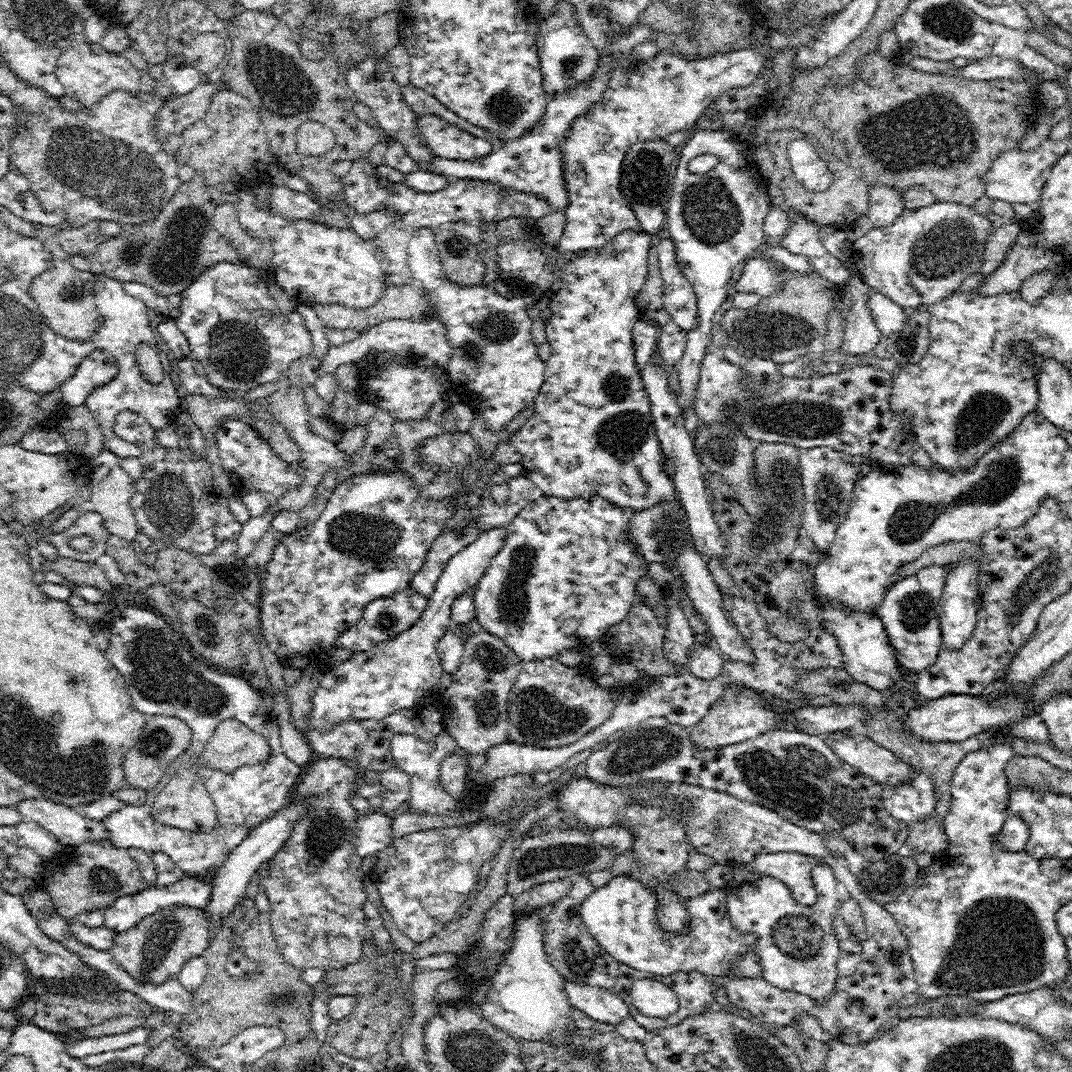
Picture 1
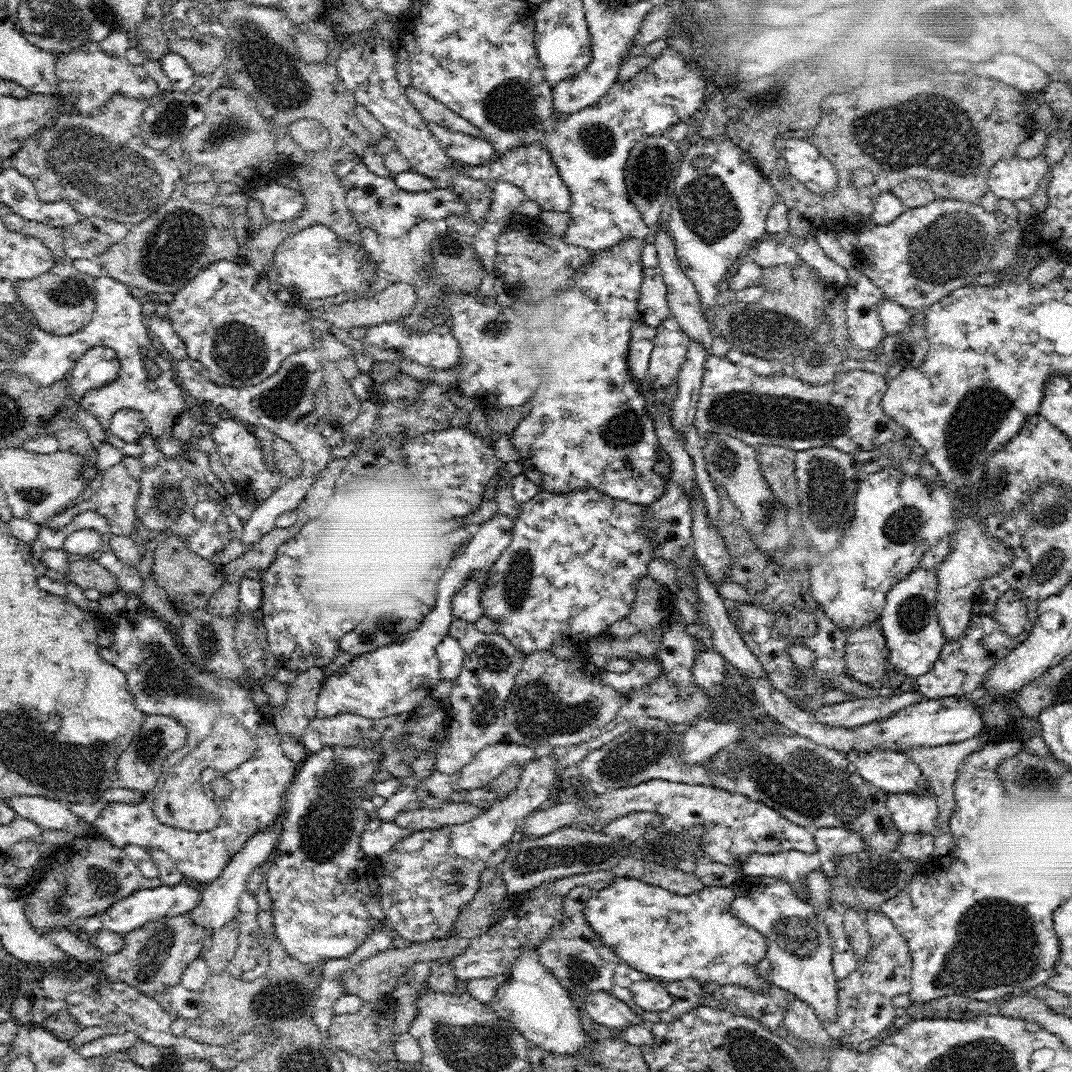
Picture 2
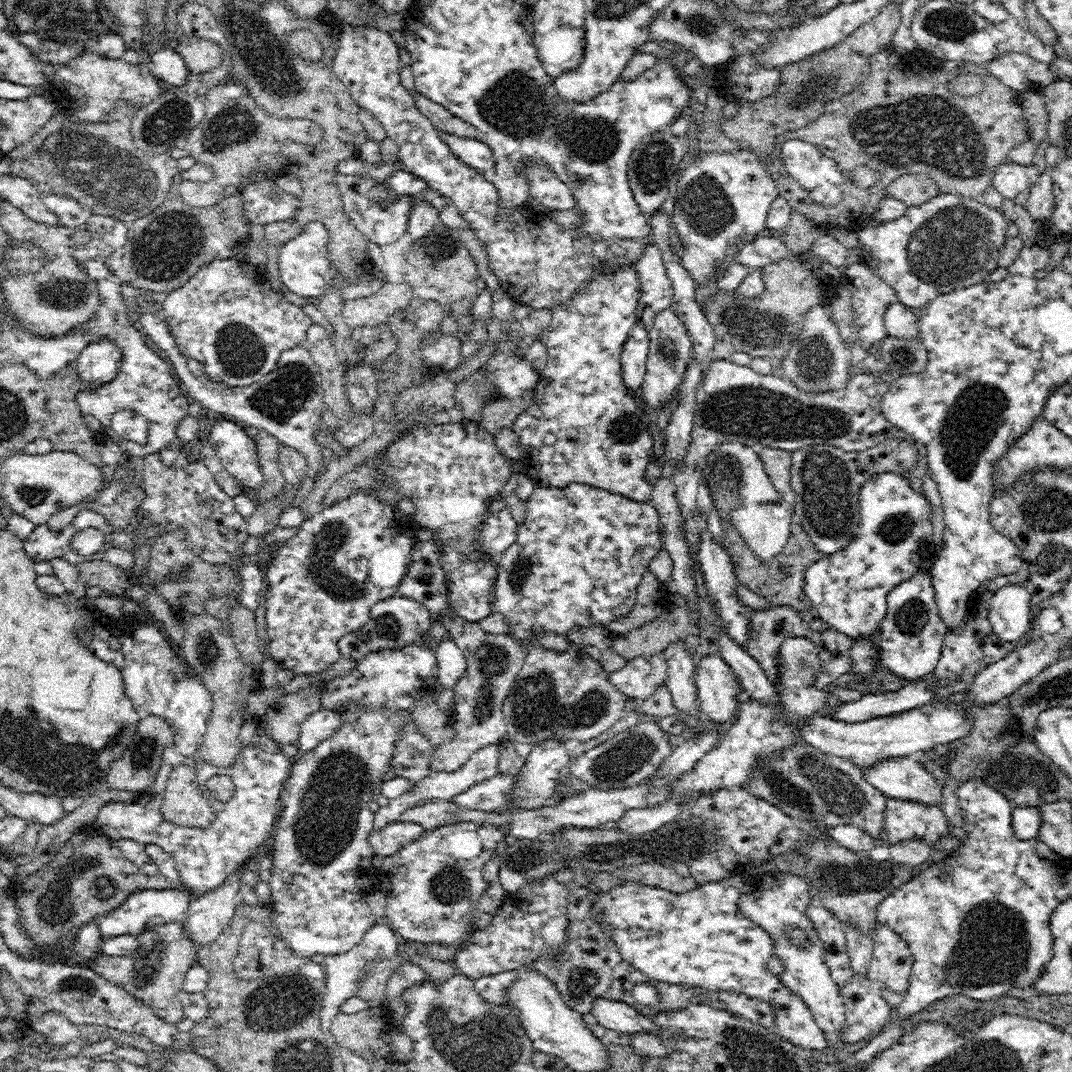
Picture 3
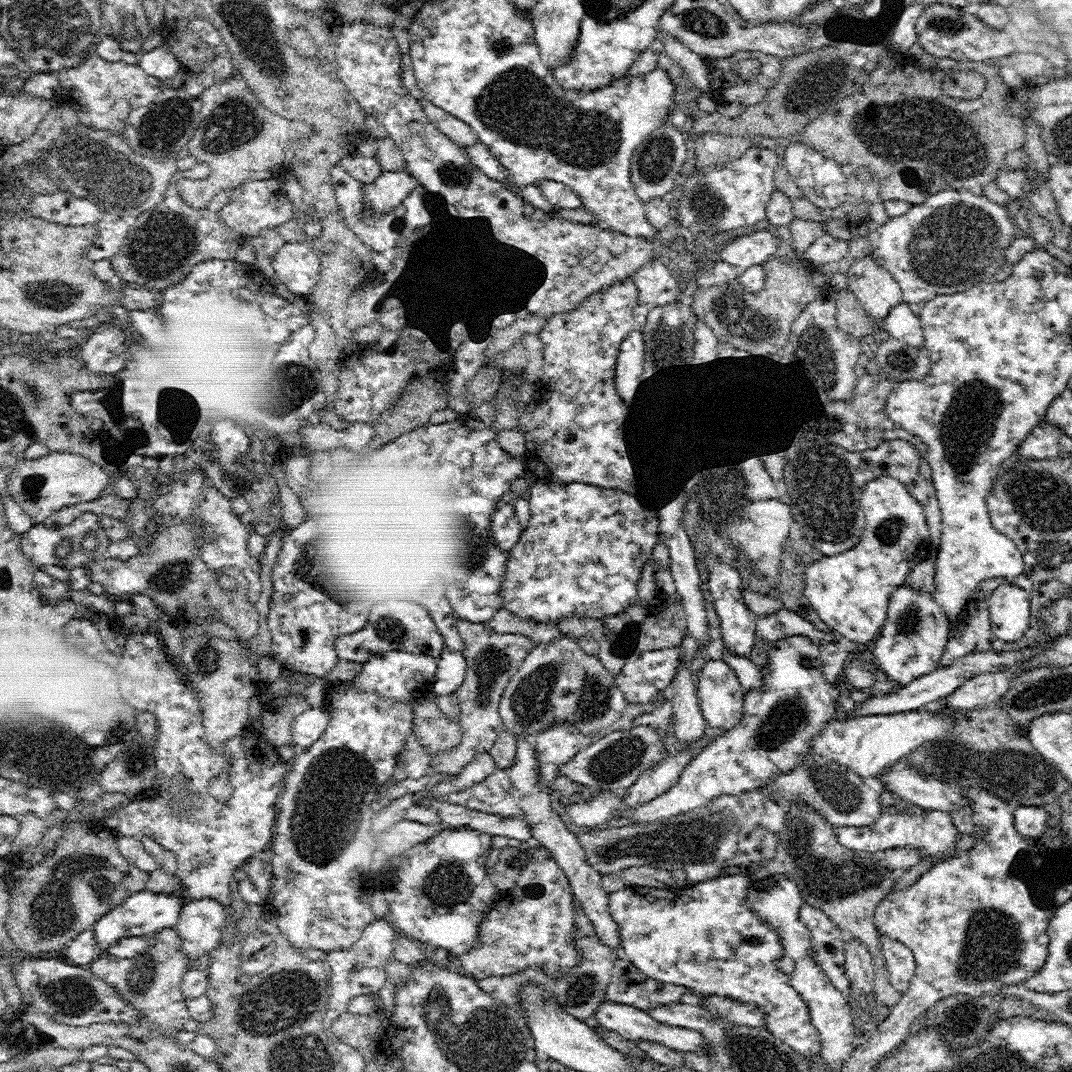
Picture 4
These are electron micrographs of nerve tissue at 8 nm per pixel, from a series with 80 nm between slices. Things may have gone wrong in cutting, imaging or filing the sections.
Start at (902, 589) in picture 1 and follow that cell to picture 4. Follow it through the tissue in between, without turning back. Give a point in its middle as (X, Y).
(912, 643)

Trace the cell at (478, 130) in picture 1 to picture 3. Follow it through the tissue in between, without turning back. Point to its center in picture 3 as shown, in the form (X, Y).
(444, 120)

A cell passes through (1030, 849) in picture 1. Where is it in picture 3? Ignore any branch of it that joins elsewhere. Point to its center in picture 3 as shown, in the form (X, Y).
(1064, 834)

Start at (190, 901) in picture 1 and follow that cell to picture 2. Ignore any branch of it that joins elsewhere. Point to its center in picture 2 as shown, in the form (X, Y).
(144, 907)

